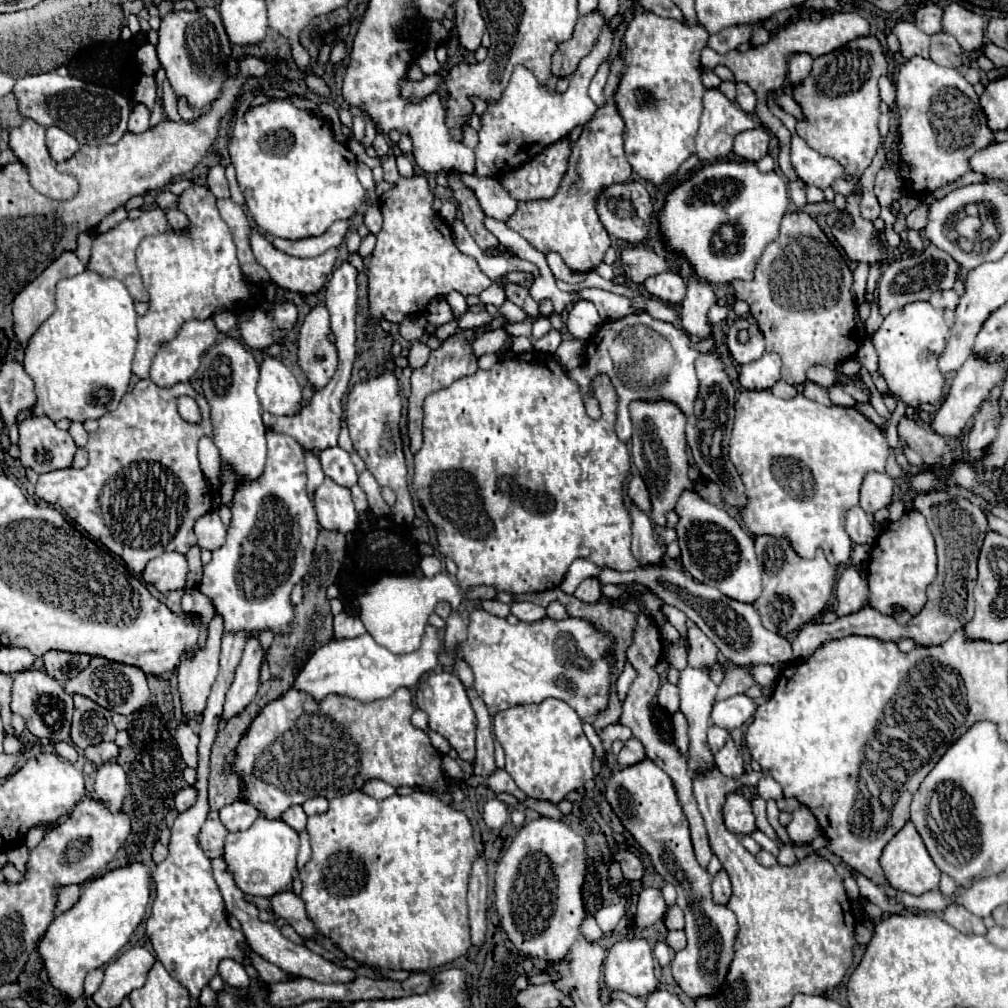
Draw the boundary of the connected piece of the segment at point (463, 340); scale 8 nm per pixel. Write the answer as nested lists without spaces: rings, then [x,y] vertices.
[[[486,326],[474,328],[474,330],[458,330],[456,334],[446,338],[440,348],[432,350],[426,366],[412,372],[412,394],[408,398],[408,434],[410,434],[410,446],[412,446],[410,450],[412,452],[418,452],[422,448],[422,442],[424,442],[424,436],[422,436],[422,404],[424,404],[424,398],[432,392],[448,388],[454,380],[470,376],[478,370],[478,358],[472,354],[470,342],[476,336],[482,336],[484,332],[486,332]]]

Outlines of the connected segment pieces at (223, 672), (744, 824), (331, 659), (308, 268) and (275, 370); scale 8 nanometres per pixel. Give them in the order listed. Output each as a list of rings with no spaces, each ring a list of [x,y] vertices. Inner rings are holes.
[[[224,632],[222,636],[222,652],[220,652],[220,674],[212,686],[208,706],[202,714],[200,724],[200,744],[198,744],[198,766],[196,766],[196,784],[194,790],[198,792],[198,798],[194,806],[190,806],[186,812],[178,814],[172,826],[172,838],[168,844],[168,858],[156,866],[152,878],[156,884],[156,900],[152,906],[152,914],[146,922],[146,932],[150,936],[150,942],[154,946],[156,958],[164,964],[168,974],[176,978],[182,986],[188,988],[190,998],[198,1000],[202,988],[208,986],[208,982],[218,974],[218,964],[222,960],[234,960],[244,964],[246,958],[250,962],[260,962],[260,978],[264,982],[282,982],[288,980],[290,974],[280,970],[278,966],[266,962],[254,950],[248,948],[246,936],[240,930],[234,930],[228,922],[228,912],[224,908],[224,900],[220,896],[220,890],[212,878],[210,858],[206,856],[204,848],[198,842],[198,834],[208,820],[208,774],[210,774],[210,750],[218,734],[218,726],[222,720],[222,704],[224,696],[232,684],[234,670],[242,658],[242,650],[246,646],[246,632]]]
[[[728,794],[724,804],[724,824],[732,834],[750,834],[756,830],[752,802],[744,794]]]
[[[434,626],[426,628],[426,634],[422,638],[422,646],[410,654],[390,654],[384,646],[378,646],[370,634],[358,636],[354,640],[330,640],[326,646],[320,646],[302,666],[298,672],[298,678],[294,680],[294,690],[302,690],[310,694],[316,702],[322,702],[322,698],[328,698],[330,694],[348,696],[360,702],[372,702],[380,698],[388,698],[398,688],[414,686],[418,684],[420,676],[424,672],[430,672],[438,666],[436,652],[442,648],[442,638],[438,636],[438,630]]]
[[[256,232],[256,234],[250,236],[250,246],[252,246],[252,252],[256,256],[256,262],[268,270],[272,282],[278,288],[288,290],[288,292],[296,292],[296,294],[316,294],[316,292],[320,292],[326,278],[332,274],[332,268],[334,268],[336,256],[338,256],[338,250],[330,248],[330,250],[326,250],[324,254],[320,254],[316,258],[304,258],[304,260],[294,258],[294,256],[288,256],[288,254],[276,250],[262,232]]]
[[[268,356],[262,360],[258,398],[260,398],[262,410],[270,414],[294,416],[298,412],[298,404],[302,400],[300,384],[278,358]]]

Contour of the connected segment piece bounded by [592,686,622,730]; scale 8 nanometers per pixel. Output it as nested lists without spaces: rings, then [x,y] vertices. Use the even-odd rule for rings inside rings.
[[[610,686],[610,702],[608,702],[608,706],[606,706],[606,710],[602,710],[600,714],[598,714],[598,718],[594,720],[594,730],[602,730],[604,726],[608,726],[608,724],[616,724],[618,722],[618,718],[620,718],[620,700],[616,698],[616,692],[614,692],[614,688],[616,686]]]

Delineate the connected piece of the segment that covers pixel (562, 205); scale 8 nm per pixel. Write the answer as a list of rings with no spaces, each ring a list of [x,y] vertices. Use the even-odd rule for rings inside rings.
[[[616,56],[610,64],[610,78],[606,84],[606,106],[598,108],[596,118],[588,122],[578,138],[578,142],[572,146],[570,154],[570,174],[576,174],[578,186],[572,188],[560,188],[554,198],[550,200],[534,200],[534,202],[520,202],[518,210],[510,216],[506,222],[508,228],[516,230],[520,236],[524,236],[536,250],[548,252],[554,250],[558,252],[564,262],[580,272],[580,270],[592,270],[596,268],[606,250],[610,248],[610,236],[604,230],[602,222],[598,220],[598,214],[594,210],[594,200],[596,194],[616,182],[626,182],[632,176],[632,166],[626,160],[624,154],[624,142],[622,142],[622,132],[624,132],[624,122],[618,116],[612,94],[618,88],[618,74],[622,72],[624,62],[620,56]]]

